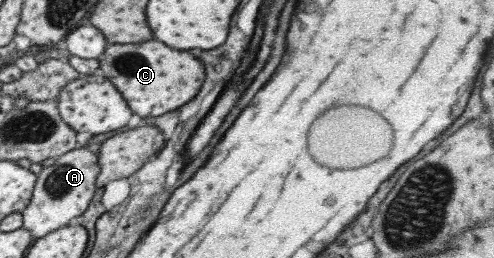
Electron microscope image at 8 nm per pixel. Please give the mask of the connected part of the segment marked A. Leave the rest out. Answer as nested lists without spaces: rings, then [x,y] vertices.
[[[81,146],[60,155],[53,165],[42,169],[34,183],[30,202],[22,211],[22,227],[29,230],[31,237],[36,240],[67,226],[74,217],[79,217],[89,207],[97,190],[99,172],[96,147]]]

